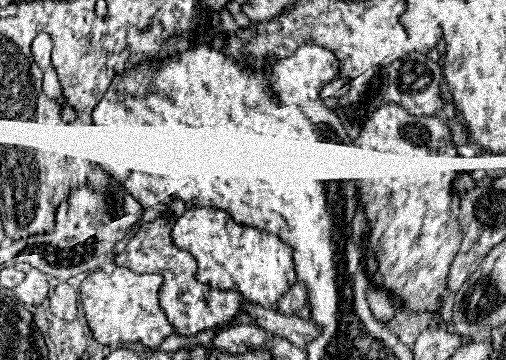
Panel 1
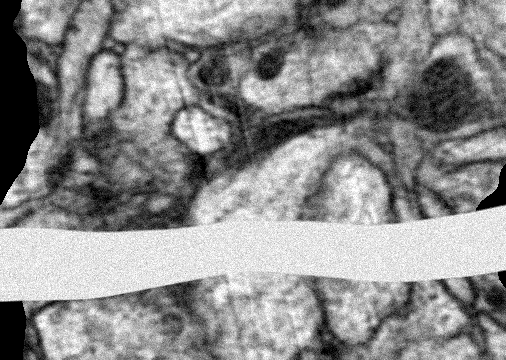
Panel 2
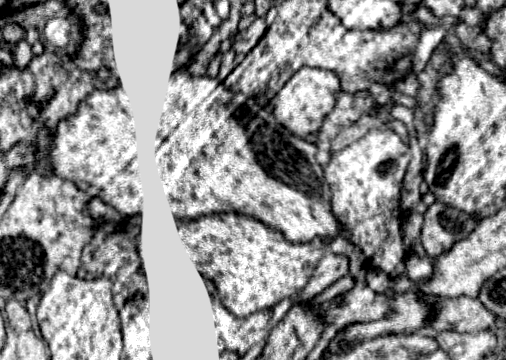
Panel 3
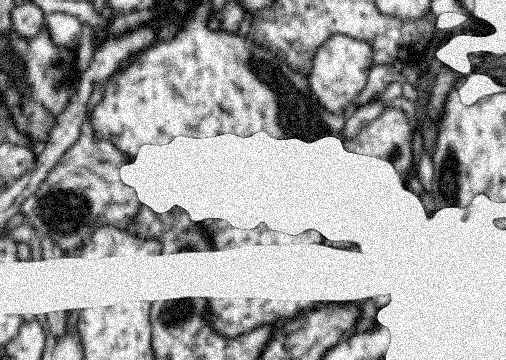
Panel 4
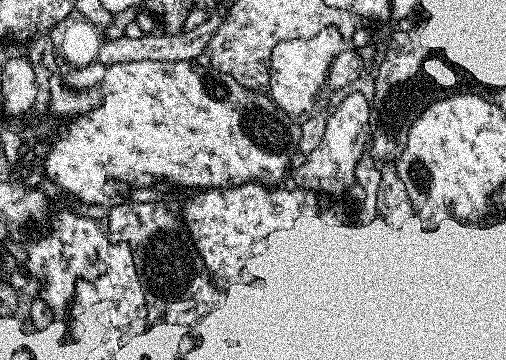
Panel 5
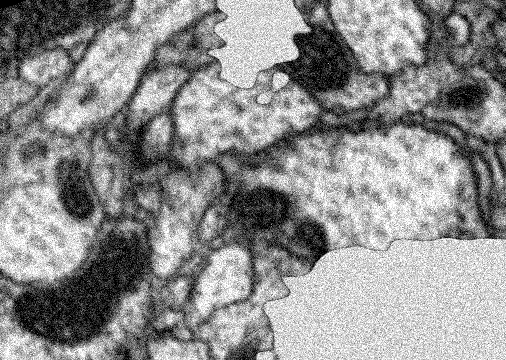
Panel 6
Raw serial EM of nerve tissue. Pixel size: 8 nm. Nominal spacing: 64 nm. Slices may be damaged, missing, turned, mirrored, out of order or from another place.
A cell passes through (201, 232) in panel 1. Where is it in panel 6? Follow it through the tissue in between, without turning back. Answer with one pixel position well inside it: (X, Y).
(241, 102)

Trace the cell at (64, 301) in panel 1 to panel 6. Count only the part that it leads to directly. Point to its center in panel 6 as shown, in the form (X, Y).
(456, 34)

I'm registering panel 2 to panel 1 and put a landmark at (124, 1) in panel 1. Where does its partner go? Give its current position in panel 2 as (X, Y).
(143, 346)

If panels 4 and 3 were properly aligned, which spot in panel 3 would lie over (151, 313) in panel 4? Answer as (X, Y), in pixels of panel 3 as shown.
(112, 298)

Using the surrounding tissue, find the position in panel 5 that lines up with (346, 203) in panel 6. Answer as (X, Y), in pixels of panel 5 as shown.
(179, 115)

